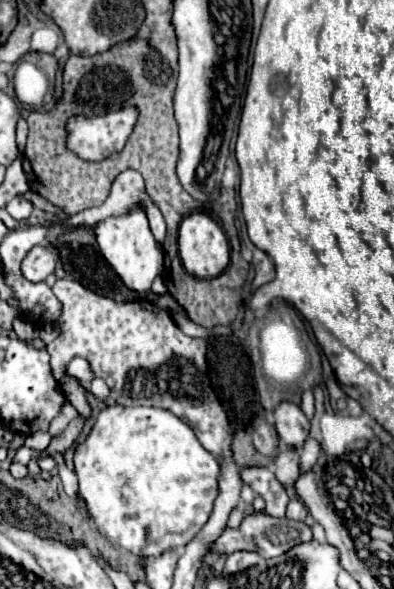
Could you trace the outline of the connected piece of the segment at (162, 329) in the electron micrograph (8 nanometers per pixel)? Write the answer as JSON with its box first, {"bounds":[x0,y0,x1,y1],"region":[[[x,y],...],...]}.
{"bounds":[46,278,232,458],"region":[[[60,278],[52,286],[56,298],[62,302],[62,316],[58,320],[60,336],[46,346],[54,378],[60,382],[66,364],[74,356],[90,362],[96,378],[102,378],[110,388],[110,398],[122,406],[156,406],[170,410],[193,429],[200,444],[216,458],[232,432],[228,412],[216,396],[210,378],[206,352],[208,342],[186,336],[170,312],[154,306],[148,300],[114,302],[84,288],[76,280]]]}

